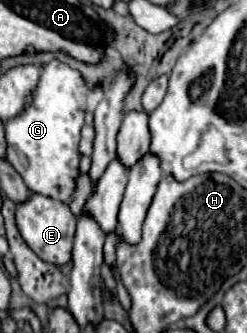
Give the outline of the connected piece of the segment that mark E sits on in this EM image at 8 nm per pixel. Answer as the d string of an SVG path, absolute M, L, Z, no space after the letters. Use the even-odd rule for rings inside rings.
M30 192L28 200L16 204L16 224L24 238L24 242L30 246L30 250L42 258L48 264L66 264L72 258L72 240L76 230L76 216L70 212L68 204L62 204L60 200Z

